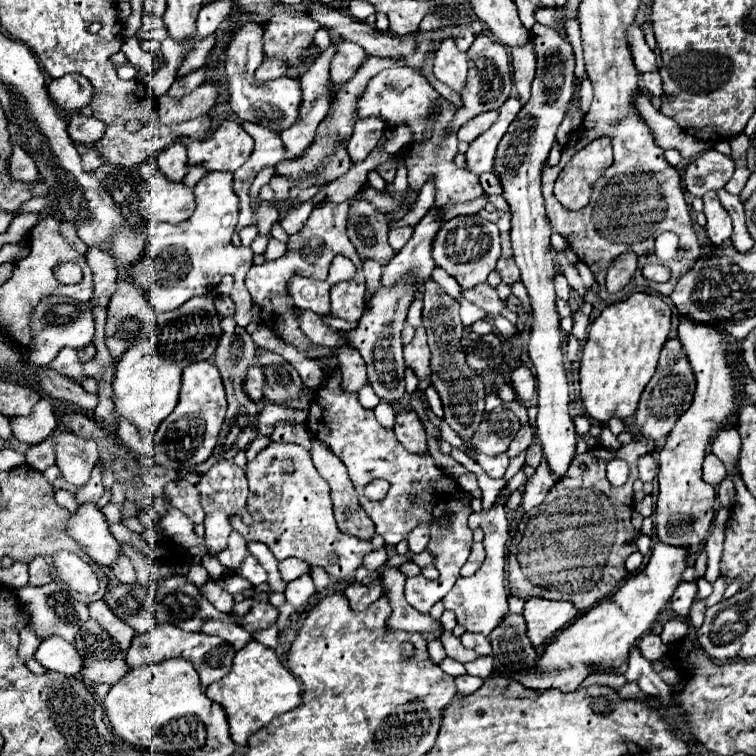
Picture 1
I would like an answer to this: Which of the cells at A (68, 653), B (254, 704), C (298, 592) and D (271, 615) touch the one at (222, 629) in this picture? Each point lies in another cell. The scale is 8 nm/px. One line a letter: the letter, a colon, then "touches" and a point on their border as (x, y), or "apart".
A: apart
B: touches (245, 644)
C: apart
D: touches (245, 629)

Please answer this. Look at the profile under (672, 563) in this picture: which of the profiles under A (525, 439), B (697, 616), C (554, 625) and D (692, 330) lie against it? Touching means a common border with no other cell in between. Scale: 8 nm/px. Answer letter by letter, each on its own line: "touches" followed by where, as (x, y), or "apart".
A: apart
B: apart
C: touches (557, 632)
D: touches (675, 546)

